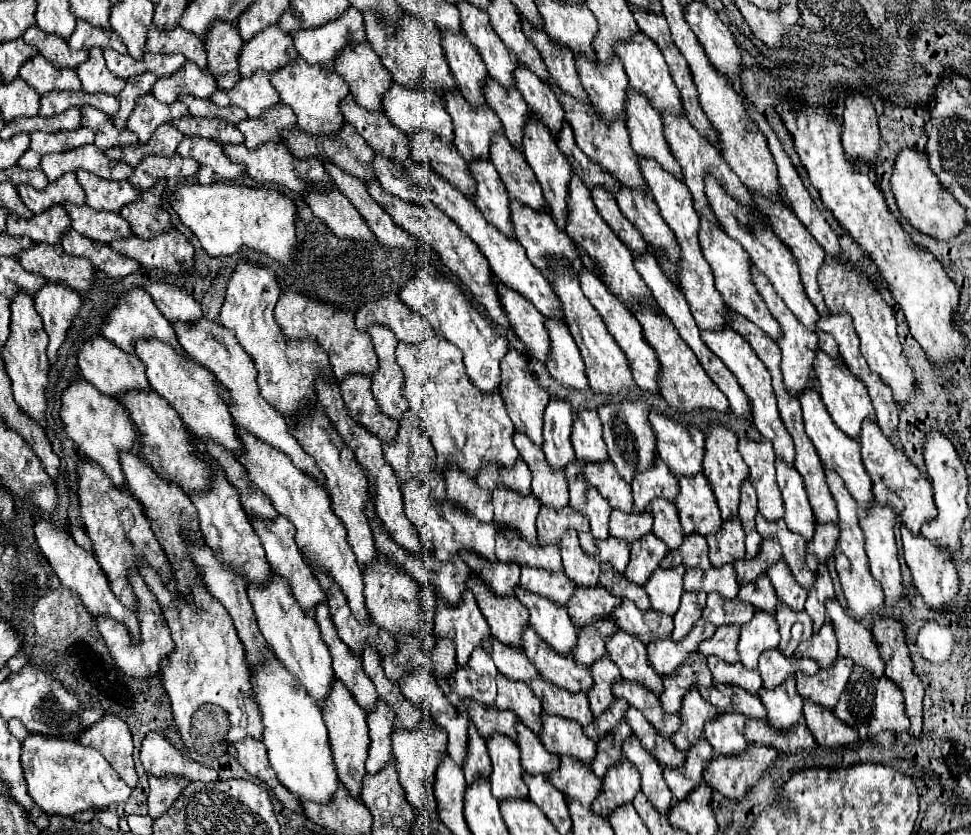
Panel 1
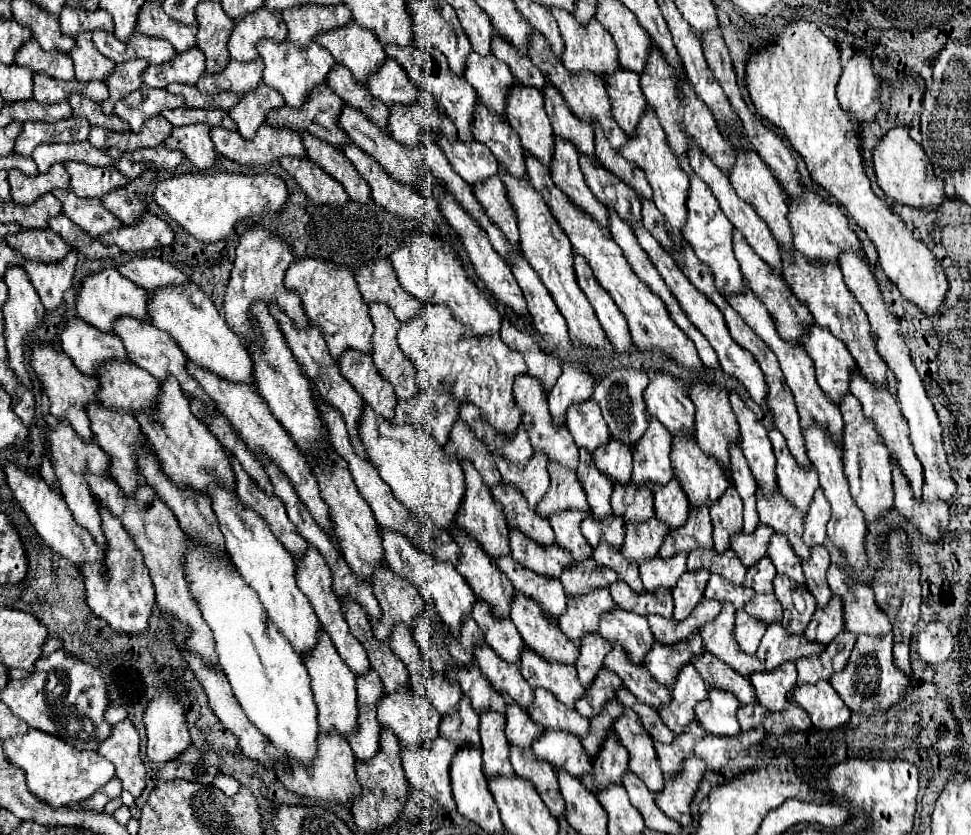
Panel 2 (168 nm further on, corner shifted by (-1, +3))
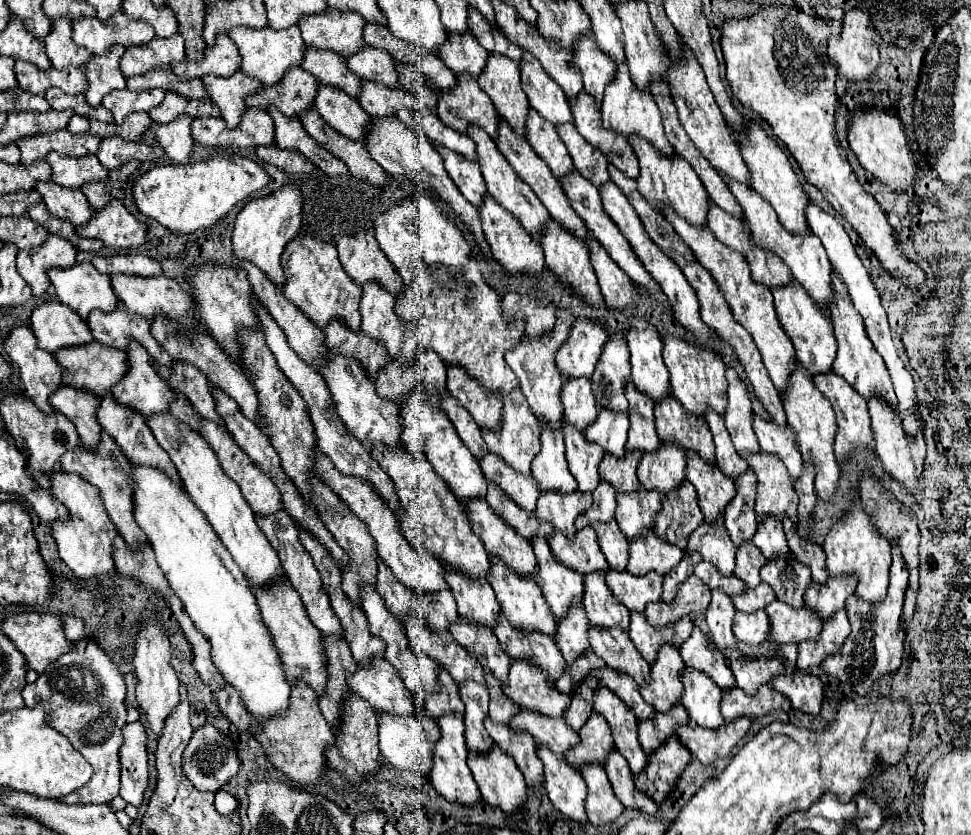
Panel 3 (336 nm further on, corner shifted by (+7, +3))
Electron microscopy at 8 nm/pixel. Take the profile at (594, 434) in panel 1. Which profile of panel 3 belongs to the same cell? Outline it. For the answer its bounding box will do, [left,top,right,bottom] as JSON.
[560,379,596,431]

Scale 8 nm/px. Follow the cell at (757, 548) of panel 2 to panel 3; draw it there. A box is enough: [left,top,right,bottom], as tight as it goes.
[724,469,758,545]

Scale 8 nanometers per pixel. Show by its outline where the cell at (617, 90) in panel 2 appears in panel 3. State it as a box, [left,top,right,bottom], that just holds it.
[572,37,616,105]

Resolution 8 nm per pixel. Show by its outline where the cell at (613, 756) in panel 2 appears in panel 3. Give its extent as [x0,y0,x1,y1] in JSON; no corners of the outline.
[566,711,614,765]

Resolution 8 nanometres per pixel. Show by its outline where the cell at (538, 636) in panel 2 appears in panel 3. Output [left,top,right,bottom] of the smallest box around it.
[488,557,556,637]

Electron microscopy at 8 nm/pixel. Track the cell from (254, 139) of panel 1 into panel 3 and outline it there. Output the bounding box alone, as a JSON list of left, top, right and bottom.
[202,71,260,129]

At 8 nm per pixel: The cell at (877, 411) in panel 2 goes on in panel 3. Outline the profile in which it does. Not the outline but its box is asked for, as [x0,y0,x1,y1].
[830,271,896,405]

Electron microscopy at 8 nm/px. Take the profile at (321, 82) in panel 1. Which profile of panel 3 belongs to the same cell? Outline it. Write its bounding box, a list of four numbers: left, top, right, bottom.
[228,27,304,85]

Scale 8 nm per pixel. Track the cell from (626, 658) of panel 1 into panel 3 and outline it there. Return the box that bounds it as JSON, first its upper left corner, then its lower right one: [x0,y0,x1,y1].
[584,571,630,629]

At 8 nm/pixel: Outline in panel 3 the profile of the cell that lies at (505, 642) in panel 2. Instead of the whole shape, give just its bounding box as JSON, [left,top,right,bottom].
[442,565,500,627]

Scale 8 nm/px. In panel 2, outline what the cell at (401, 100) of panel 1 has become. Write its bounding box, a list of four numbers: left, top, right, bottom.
[368,59,420,107]

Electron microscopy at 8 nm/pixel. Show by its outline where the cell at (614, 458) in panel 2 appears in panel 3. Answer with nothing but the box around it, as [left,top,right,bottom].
[584,407,628,457]

